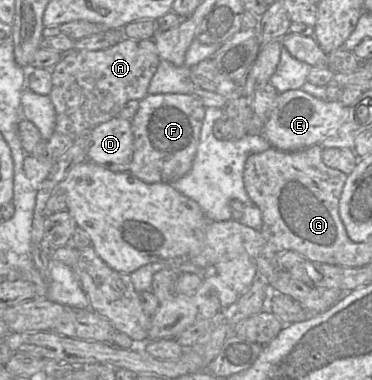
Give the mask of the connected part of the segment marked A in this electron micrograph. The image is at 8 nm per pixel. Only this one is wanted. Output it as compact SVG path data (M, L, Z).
M123 38L104 50L73 50L62 56L51 69L52 89L48 95L56 112L54 132L46 141L44 155L27 155L23 160L24 173L36 194L40 184L48 178L55 161L79 136L87 135L98 124L116 117L128 101L140 101L148 94L150 81L160 61L152 39Z

